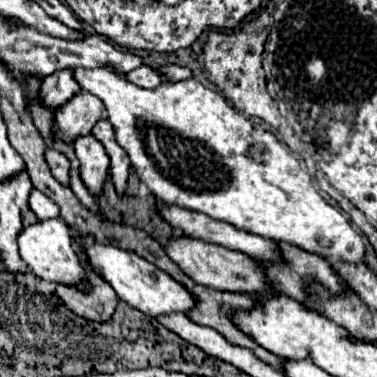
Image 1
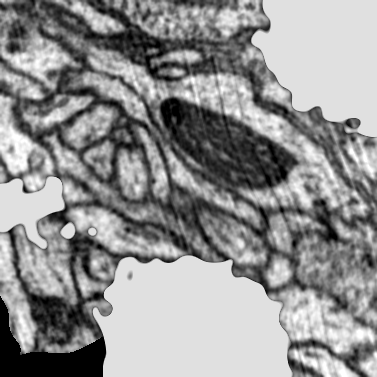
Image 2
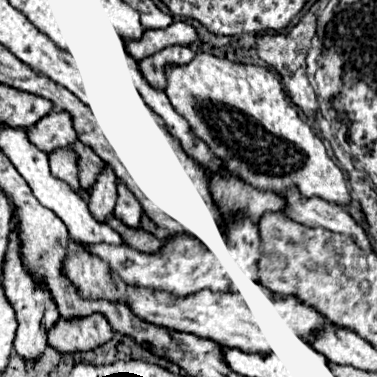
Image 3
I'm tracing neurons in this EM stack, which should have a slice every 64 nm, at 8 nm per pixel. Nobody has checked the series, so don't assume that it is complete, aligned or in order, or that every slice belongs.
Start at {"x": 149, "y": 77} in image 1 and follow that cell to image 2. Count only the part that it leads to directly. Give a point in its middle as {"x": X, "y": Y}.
{"x": 169, "y": 72}

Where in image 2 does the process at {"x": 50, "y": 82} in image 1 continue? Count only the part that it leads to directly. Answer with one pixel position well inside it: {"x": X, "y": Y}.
{"x": 63, "y": 108}

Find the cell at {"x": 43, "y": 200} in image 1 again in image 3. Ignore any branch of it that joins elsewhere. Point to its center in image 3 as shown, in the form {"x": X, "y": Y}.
{"x": 64, "y": 166}

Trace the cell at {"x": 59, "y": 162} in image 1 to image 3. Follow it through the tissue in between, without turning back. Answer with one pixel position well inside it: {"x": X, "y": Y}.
{"x": 90, "y": 166}

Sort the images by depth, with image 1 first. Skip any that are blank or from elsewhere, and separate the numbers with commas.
1, 2, 3

